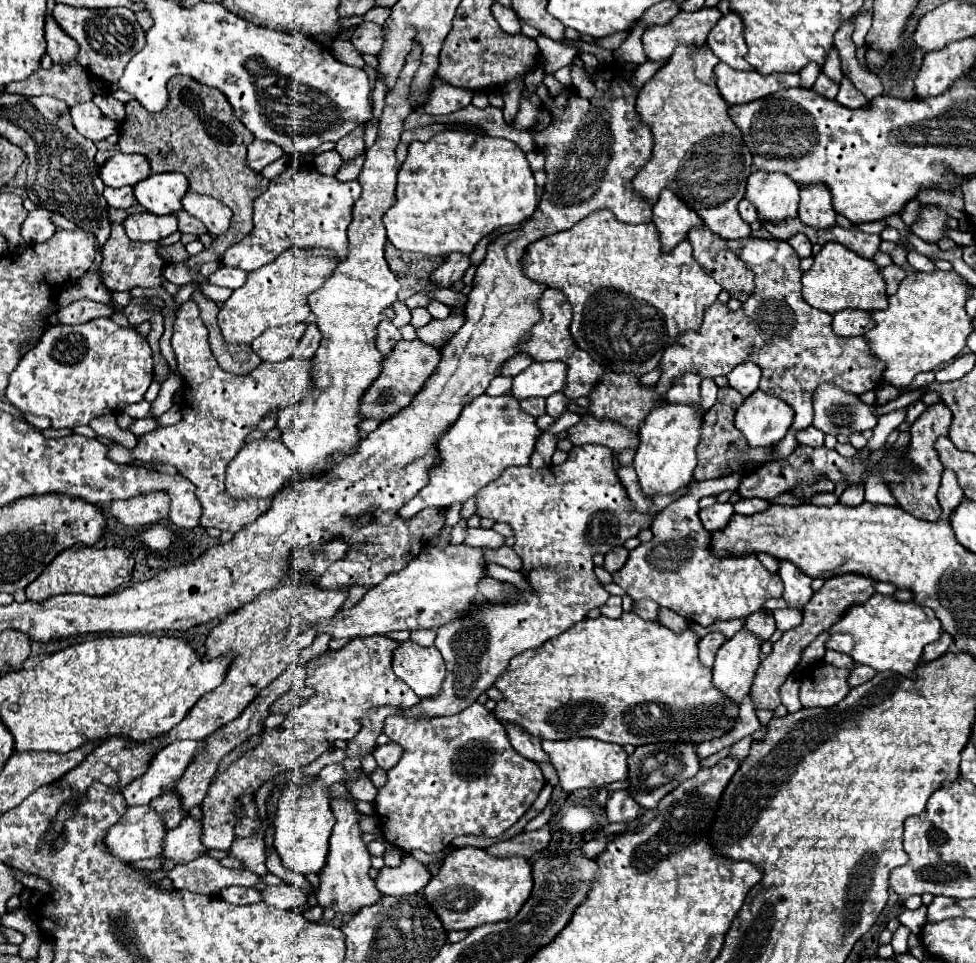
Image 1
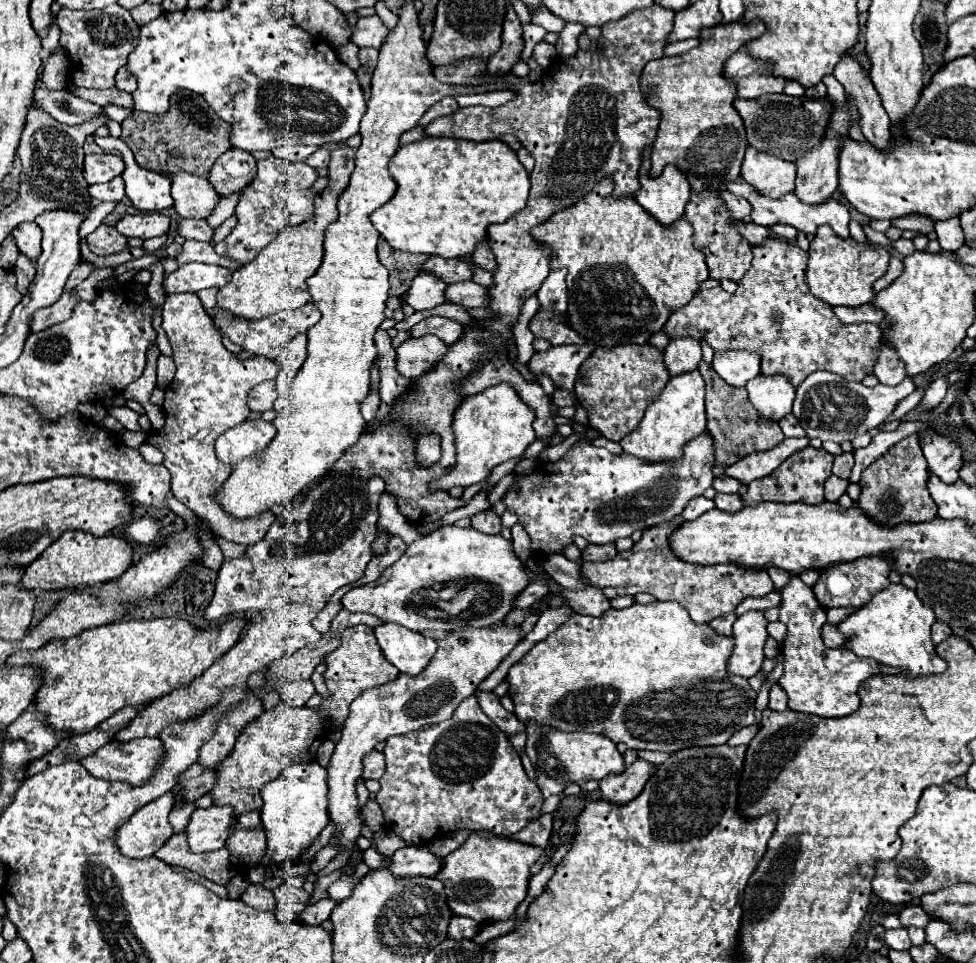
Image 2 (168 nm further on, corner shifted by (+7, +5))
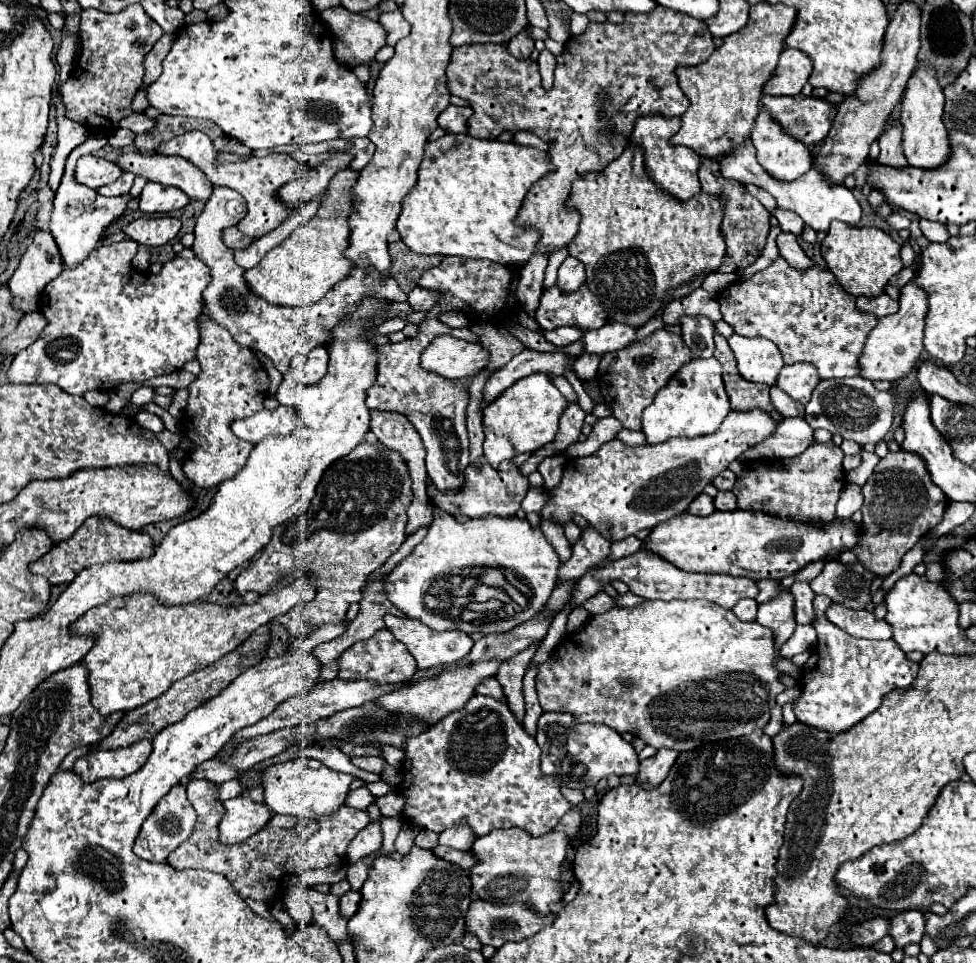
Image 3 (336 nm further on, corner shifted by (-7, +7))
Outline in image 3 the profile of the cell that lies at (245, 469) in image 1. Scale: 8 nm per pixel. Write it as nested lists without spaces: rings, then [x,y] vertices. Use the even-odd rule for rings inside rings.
[[[280,405],[274,411],[262,409],[252,417],[236,421],[232,425],[232,431],[242,441],[258,443],[268,435],[290,435],[296,421],[298,421],[298,411],[294,411],[294,407]]]

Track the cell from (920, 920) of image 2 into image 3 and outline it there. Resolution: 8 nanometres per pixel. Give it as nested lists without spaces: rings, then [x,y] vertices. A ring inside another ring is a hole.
[[[918,909],[902,911],[896,917],[892,917],[892,929],[890,935],[896,941],[896,947],[906,947],[908,943],[920,943],[922,931],[926,927],[924,913]]]

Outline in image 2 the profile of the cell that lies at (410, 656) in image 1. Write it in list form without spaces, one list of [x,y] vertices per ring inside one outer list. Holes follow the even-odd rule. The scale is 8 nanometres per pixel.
[[[384,623],[374,627],[378,645],[384,657],[406,675],[418,675],[436,653],[436,639],[428,639],[422,633],[408,631],[396,623]]]

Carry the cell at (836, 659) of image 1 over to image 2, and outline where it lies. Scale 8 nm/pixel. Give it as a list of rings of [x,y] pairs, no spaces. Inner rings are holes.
[[[828,621],[822,627],[822,637],[824,637],[824,643],[830,647],[842,647],[844,645],[844,633],[838,631],[838,625],[832,625]]]

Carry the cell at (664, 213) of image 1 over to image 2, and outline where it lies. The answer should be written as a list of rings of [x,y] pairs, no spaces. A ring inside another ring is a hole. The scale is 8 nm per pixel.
[[[648,145],[648,149],[644,149],[644,161],[642,161],[642,167],[640,167],[640,193],[636,195],[636,201],[650,213],[654,215],[662,225],[672,225],[674,221],[678,221],[682,215],[684,215],[684,207],[690,199],[690,185],[688,185],[688,179],[684,177],[684,173],[680,173],[680,169],[672,167],[672,165],[666,165],[664,171],[660,173],[660,177],[648,177],[650,173],[650,149],[652,145]]]

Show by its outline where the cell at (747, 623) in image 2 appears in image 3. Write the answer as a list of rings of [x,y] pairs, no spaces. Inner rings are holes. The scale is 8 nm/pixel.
[[[788,589],[782,591],[778,599],[758,605],[756,621],[774,631],[774,649],[780,649],[784,641],[794,633],[794,599]]]

